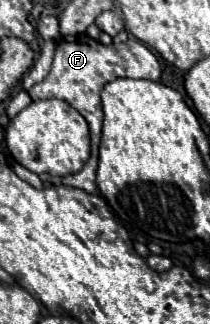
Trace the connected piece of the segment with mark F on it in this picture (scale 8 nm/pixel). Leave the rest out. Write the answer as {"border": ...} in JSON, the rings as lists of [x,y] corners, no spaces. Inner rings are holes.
{"border":[[[73,35],[65,37],[57,45],[57,53],[53,59],[53,67],[41,83],[33,85],[29,89],[29,97],[33,101],[41,99],[63,99],[67,101],[73,109],[77,109],[91,129],[91,157],[89,157],[85,167],[79,173],[65,175],[63,185],[83,189],[85,193],[95,193],[95,171],[97,171],[97,145],[101,139],[101,123],[103,123],[103,111],[101,111],[101,99],[99,93],[105,83],[117,79],[117,77],[129,77],[129,79],[149,79],[149,81],[159,81],[161,77],[161,65],[157,65],[157,57],[135,37],[129,37],[125,43],[119,47],[115,45],[103,45],[89,35]]]}

